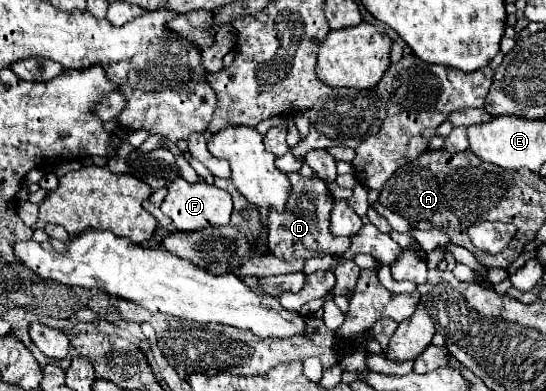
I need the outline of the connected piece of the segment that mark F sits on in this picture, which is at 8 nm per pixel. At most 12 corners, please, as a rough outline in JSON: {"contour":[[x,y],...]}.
{"contour":[[175,177],[163,213],[175,229],[227,225],[233,199],[207,183]]}

